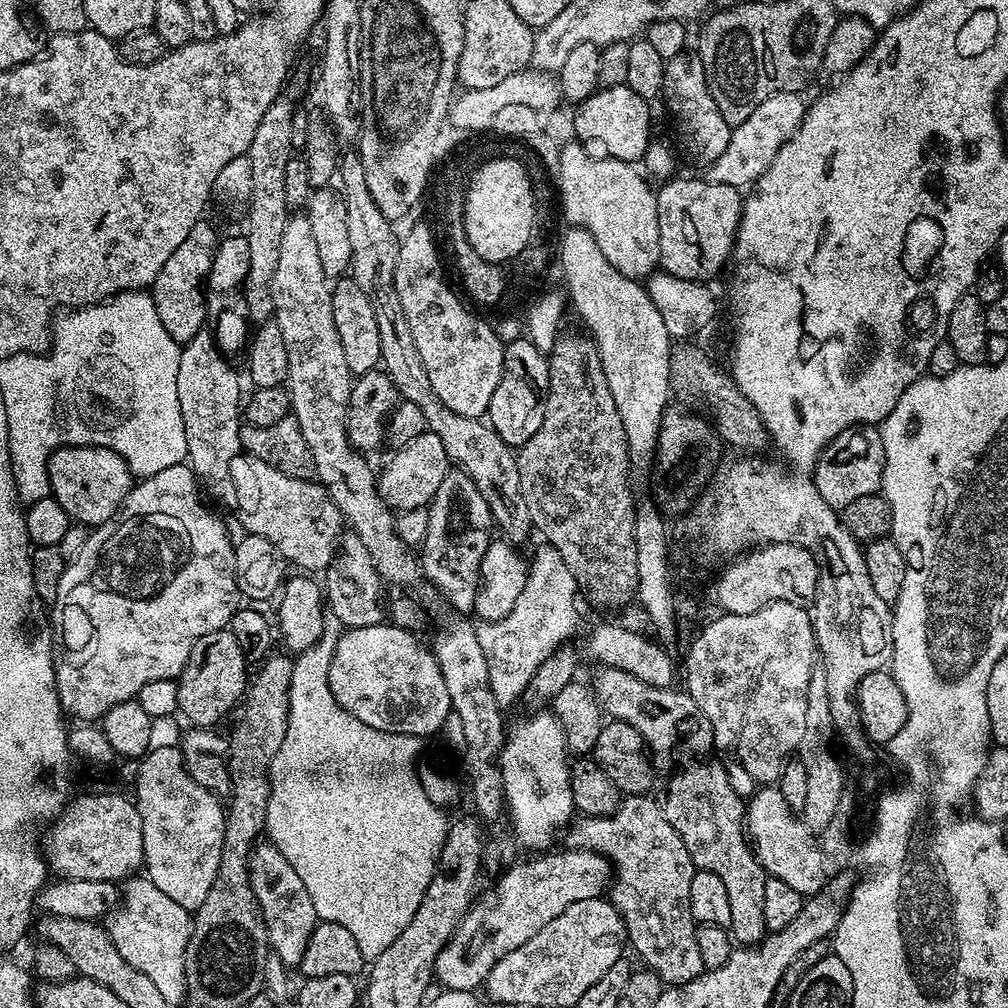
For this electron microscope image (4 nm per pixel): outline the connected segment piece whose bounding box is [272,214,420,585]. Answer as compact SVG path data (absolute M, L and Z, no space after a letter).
M292 214L282 230L282 251L278 253L278 270L274 270L272 279L272 310L274 323L282 330L282 342L286 342L286 358L288 359L288 379L286 387L288 397L292 399L291 415L296 417L302 430L302 438L306 438L306 446L312 455L314 476L330 494L334 506L338 506L341 517L347 527L362 538L362 546L366 546L370 558L374 562L382 581L392 584L414 584L420 580L419 561L413 549L396 533L396 516L378 494L376 489L377 473L367 464L365 457L357 452L348 442L346 418L348 403L354 377L350 366L346 366L346 358L342 351L342 341L338 338L338 330L334 326L334 310L332 309L332 288L329 277L322 270L322 262L318 258L318 245L314 243L314 234L310 234L310 222L307 215Z

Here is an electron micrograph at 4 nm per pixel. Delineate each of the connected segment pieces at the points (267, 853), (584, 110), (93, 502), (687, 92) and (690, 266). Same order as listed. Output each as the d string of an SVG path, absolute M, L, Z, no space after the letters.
M260 842L252 850L248 880L252 883L256 901L260 903L260 912L264 916L271 955L278 957L285 966L299 965L302 954L306 954L306 942L310 942L310 934L318 923L316 907L306 886L302 886L302 878L298 878L294 866L286 862L275 844Z
M619 84L613 88L601 87L578 105L572 124L581 136L577 136L581 141L589 145L601 144L611 159L640 162L648 151L648 135L652 132L652 112L648 108L651 108L649 101L634 94L634 90L630 90L627 84Z
M59 448L48 460L50 494L73 521L99 526L113 519L132 492L134 477L128 461L109 448Z
M682 51L665 63L663 100L669 114L676 119L676 140L690 159L697 160L701 166L707 166L722 158L726 142L730 142L732 128L726 118L722 118L718 105L710 94L706 70L695 51Z
M668 178L661 188L655 189L658 206L658 246L660 247L659 267L678 278L711 281L711 276L720 272L720 267L729 263L732 244L736 241L736 231L740 225L740 211L744 205L741 189L725 184L715 184L707 178L700 180L676 180Z

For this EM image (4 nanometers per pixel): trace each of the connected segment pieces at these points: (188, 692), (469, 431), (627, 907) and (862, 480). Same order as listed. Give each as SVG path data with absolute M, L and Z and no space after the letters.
M231 627L206 634L193 646L188 665L176 680L179 715L184 715L189 725L212 728L232 707L232 711L237 707L248 691L249 683L250 664L244 659L242 646L238 646Z
M346 156L341 159L338 188L346 206L346 226L351 248L350 276L361 287L374 309L381 343L380 361L383 371L395 382L397 395L421 409L429 431L438 434L449 461L460 467L486 498L493 523L498 528L507 528L505 535L511 541L520 542L528 532L531 533L532 527L528 508L520 490L515 451L511 445L502 442L502 438L498 437L497 432L483 419L455 414L435 393L434 386L430 385L430 378L427 377L426 368L422 366L422 356L418 353L410 324L406 321L397 291L393 288L394 267L398 262L400 240L393 230L393 223L378 210L370 190L367 189L366 176L361 169L359 157Z
M648 794L625 795L610 816L580 816L573 819L563 836L568 848L588 848L591 852L602 853L612 861L614 883L610 888L610 899L624 920L626 940L631 951L633 948L648 963L645 965L660 975L665 985L675 986L697 980L706 971L702 954L698 951L698 925L690 914L690 882L694 882L694 874L698 869L678 830L666 822L666 814L660 808L659 799L651 798Z
M879 427L847 428L820 451L816 460L816 471L812 473L812 481L816 483L818 494L822 494L825 502L839 510L850 506L850 502L857 498L875 496L881 491L885 462L886 450L882 446Z

